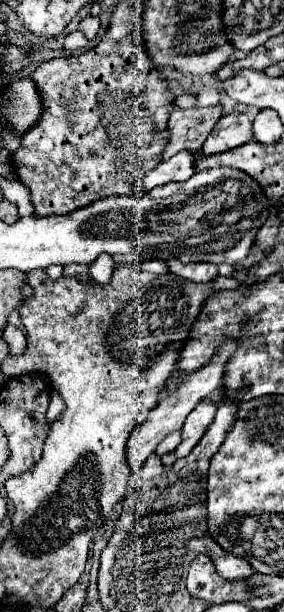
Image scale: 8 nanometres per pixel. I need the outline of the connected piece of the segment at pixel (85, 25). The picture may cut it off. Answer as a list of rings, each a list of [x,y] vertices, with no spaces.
[[[87,16],[87,18],[79,24],[79,30],[81,30],[89,40],[93,40],[93,38],[97,36],[100,26],[101,23],[99,18],[95,18],[95,16]]]

